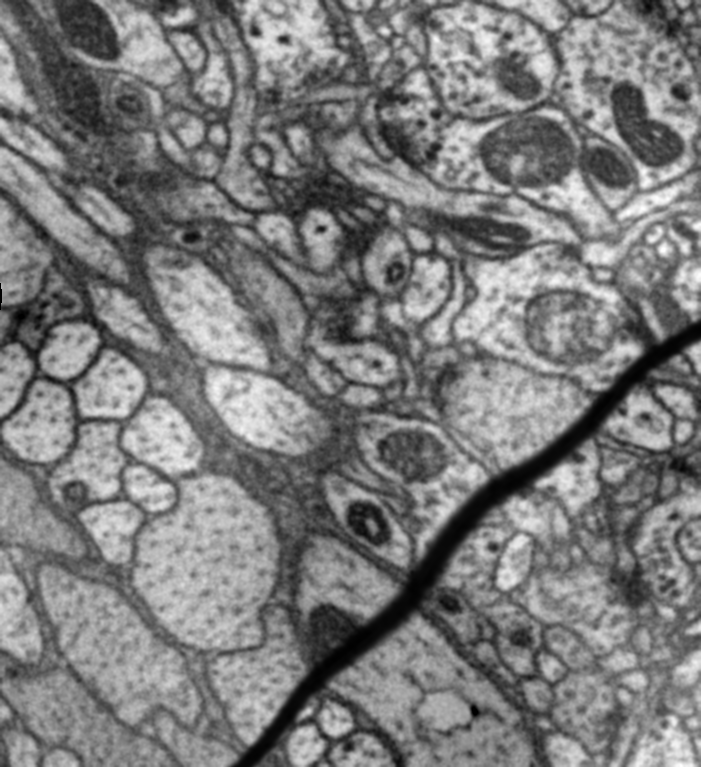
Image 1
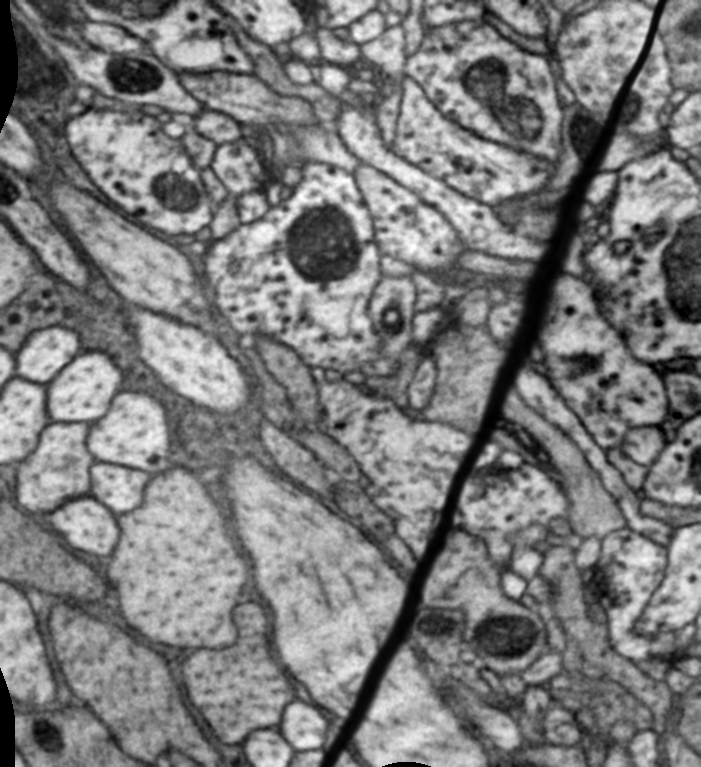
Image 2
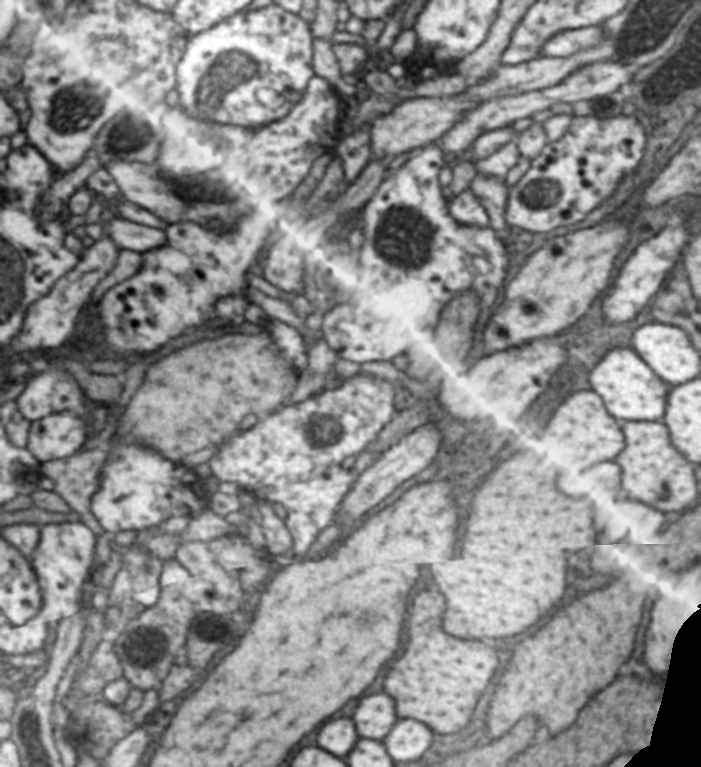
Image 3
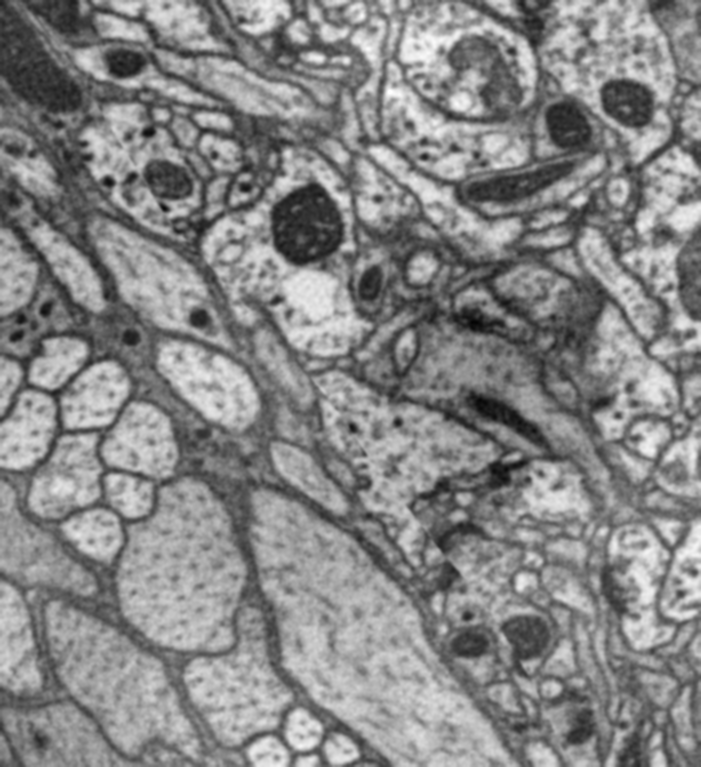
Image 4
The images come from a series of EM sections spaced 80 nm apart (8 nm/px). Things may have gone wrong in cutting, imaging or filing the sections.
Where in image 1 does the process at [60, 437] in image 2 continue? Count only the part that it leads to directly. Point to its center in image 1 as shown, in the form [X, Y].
[94, 473]

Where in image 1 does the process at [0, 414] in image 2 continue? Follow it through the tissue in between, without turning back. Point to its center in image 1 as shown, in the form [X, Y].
[44, 432]

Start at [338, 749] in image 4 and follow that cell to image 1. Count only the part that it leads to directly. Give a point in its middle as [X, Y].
[336, 721]

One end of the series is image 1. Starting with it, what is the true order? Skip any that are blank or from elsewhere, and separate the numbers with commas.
1, 3, 4, 2

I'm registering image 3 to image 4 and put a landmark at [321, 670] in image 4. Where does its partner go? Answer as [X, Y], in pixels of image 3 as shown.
[365, 656]

